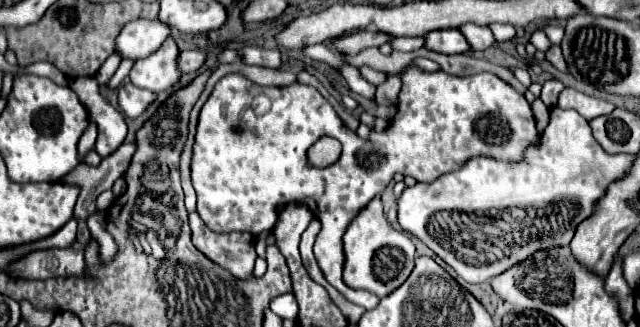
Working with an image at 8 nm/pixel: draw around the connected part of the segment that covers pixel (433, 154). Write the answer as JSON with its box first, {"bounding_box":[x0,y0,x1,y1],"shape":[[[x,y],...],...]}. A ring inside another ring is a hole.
{"bounding_box":[192,70,540,310],"shape":[[[406,70],[402,74],[402,90],[398,94],[396,116],[390,120],[384,132],[372,132],[366,140],[362,140],[340,120],[332,104],[314,86],[306,86],[300,82],[294,82],[284,88],[256,86],[242,74],[228,74],[214,86],[208,102],[202,106],[200,112],[192,156],[192,184],[198,194],[198,214],[204,224],[208,224],[208,228],[214,232],[248,230],[256,236],[264,230],[272,230],[278,218],[278,204],[306,204],[312,214],[322,222],[322,230],[314,244],[314,256],[326,280],[350,302],[372,310],[380,302],[376,294],[352,290],[342,282],[342,234],[346,232],[350,220],[360,212],[360,208],[366,206],[376,194],[382,194],[382,190],[390,184],[396,172],[412,176],[416,182],[434,182],[442,174],[456,172],[462,168],[464,162],[482,154],[494,160],[520,162],[524,158],[526,148],[534,146],[536,142],[540,142],[540,132],[536,128],[536,118],[530,102],[524,98],[524,94],[516,92],[510,84],[490,72],[474,76],[452,76],[442,70]],[[322,136],[332,136],[340,140],[342,156],[326,168],[314,168],[308,162],[308,148]]]}

